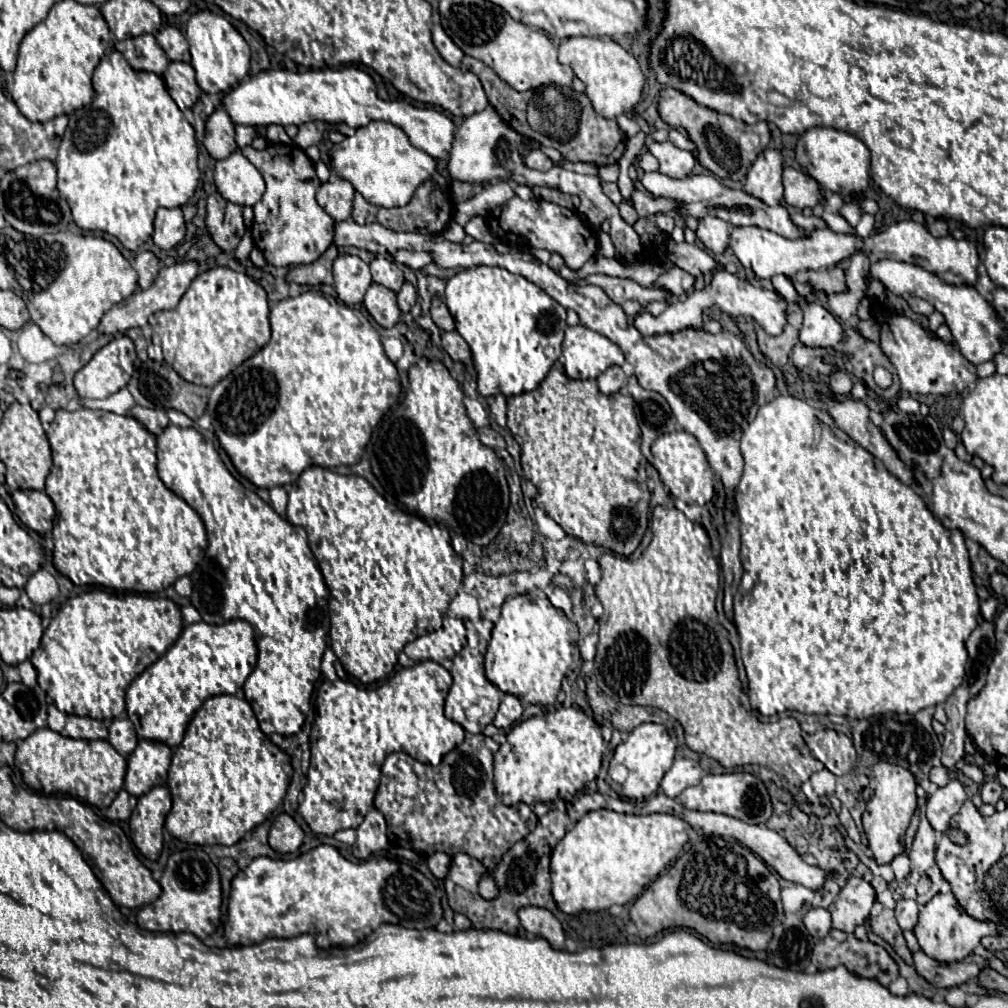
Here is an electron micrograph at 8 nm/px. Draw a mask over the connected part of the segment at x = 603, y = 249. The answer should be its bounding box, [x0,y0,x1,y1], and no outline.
[598,233,614,257]

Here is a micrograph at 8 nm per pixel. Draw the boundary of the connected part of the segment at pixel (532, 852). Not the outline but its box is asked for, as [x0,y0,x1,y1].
[446,811,566,935]

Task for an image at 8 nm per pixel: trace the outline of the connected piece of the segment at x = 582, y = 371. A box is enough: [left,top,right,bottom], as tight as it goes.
[562,325,624,379]

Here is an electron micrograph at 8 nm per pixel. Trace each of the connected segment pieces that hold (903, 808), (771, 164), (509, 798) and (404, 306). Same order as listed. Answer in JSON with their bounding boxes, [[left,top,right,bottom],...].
[[862,761,918,865],[744,149,784,205],[494,707,604,805],[398,281,416,313]]

